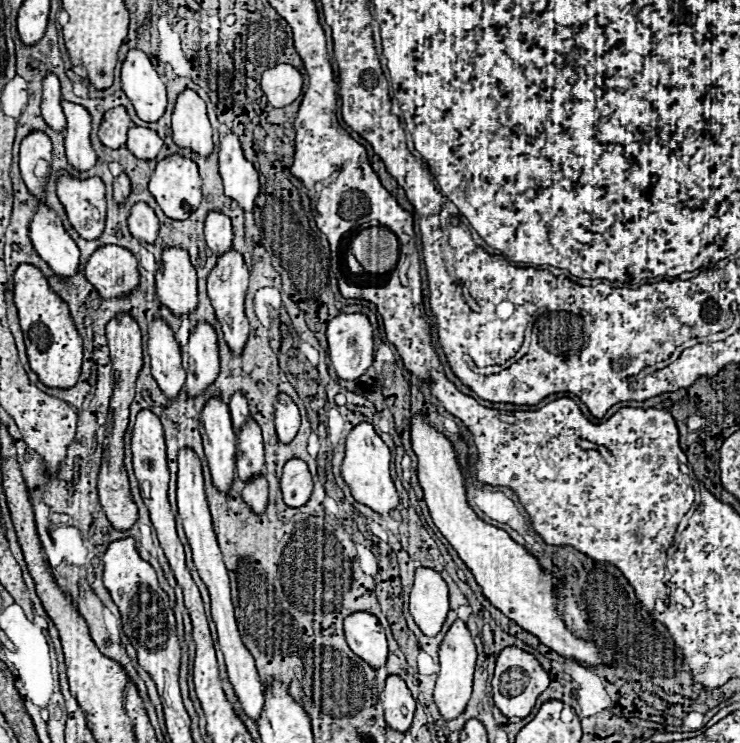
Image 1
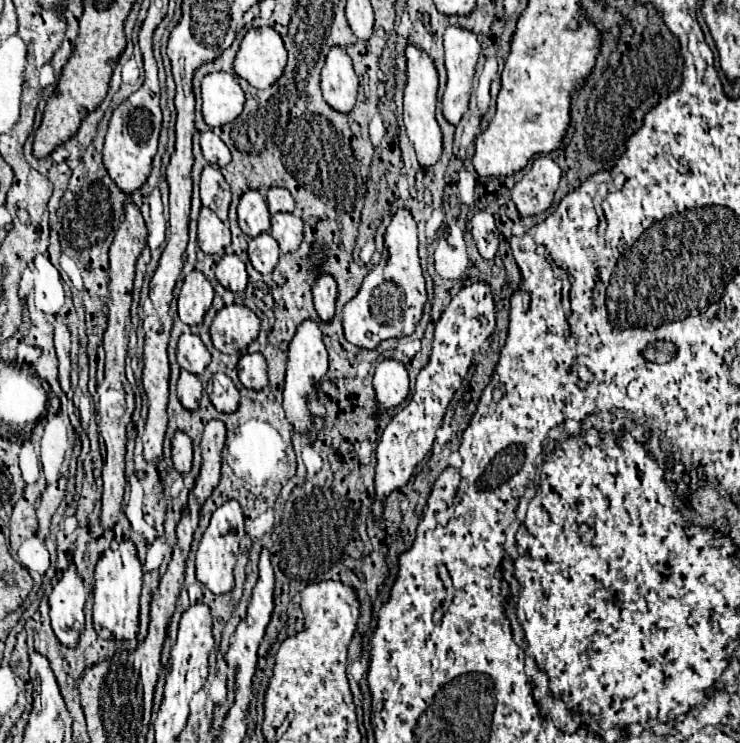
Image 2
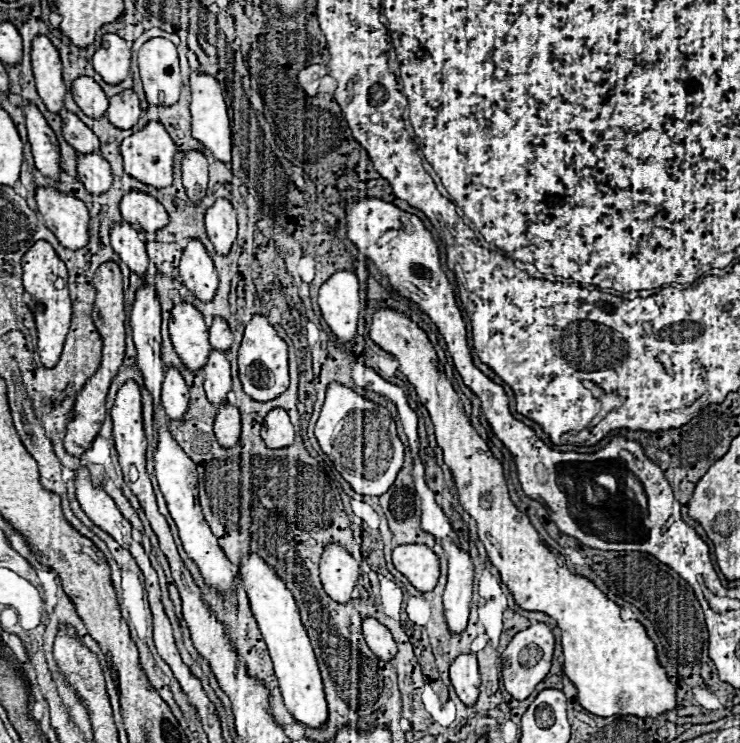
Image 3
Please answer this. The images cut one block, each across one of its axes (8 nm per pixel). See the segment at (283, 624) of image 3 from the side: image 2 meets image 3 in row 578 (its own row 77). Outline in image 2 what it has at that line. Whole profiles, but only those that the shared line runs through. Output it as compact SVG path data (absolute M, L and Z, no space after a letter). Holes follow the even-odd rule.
M254 28L244 36L234 60L234 72L254 88L270 88L286 64L286 48L274 28Z

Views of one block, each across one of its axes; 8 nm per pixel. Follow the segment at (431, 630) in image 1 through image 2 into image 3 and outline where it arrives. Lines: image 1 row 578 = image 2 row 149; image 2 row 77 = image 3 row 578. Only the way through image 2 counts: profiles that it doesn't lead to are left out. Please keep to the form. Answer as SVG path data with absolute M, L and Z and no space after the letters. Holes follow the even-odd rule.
M402 544L392 552L394 568L420 592L430 592L438 582L438 556L426 544Z

